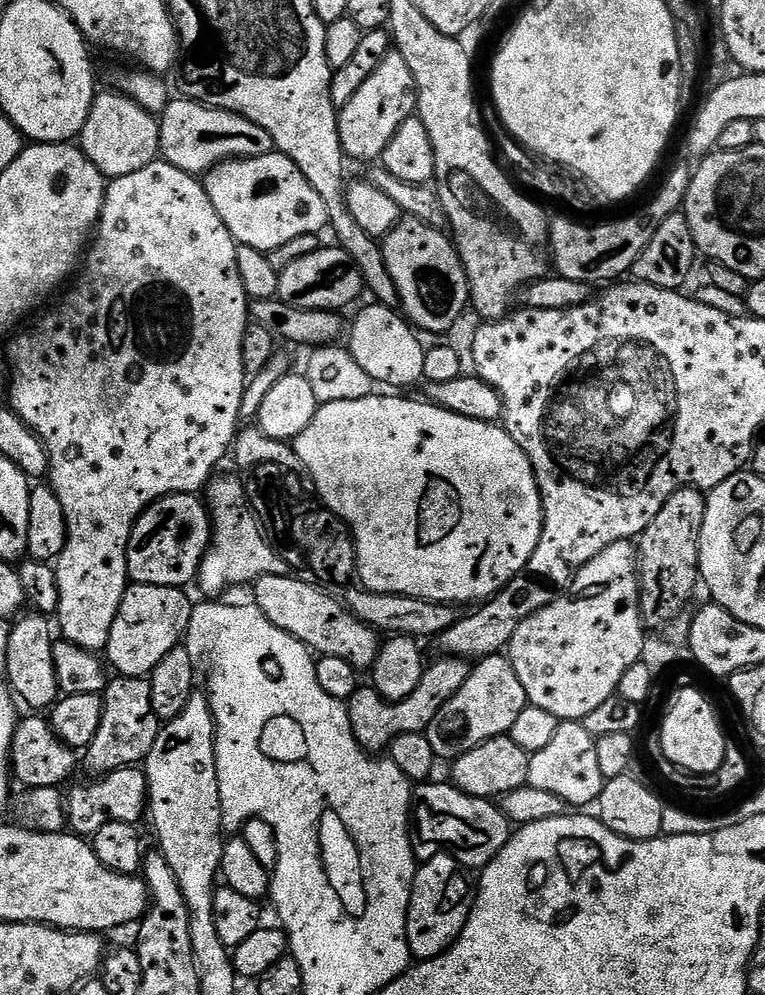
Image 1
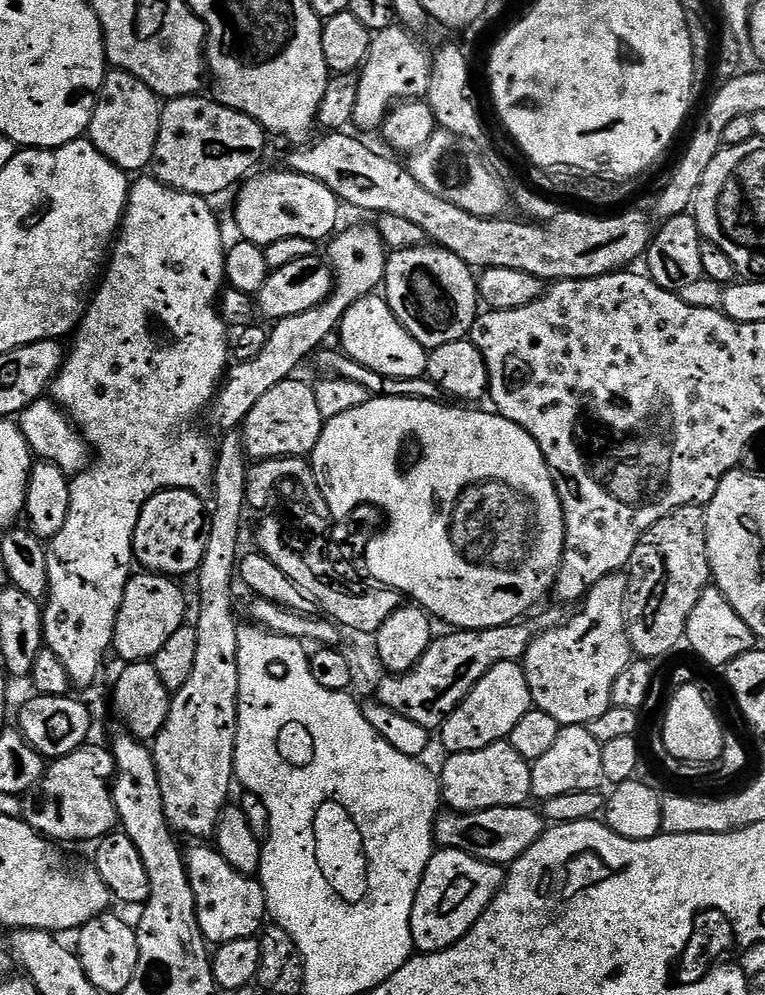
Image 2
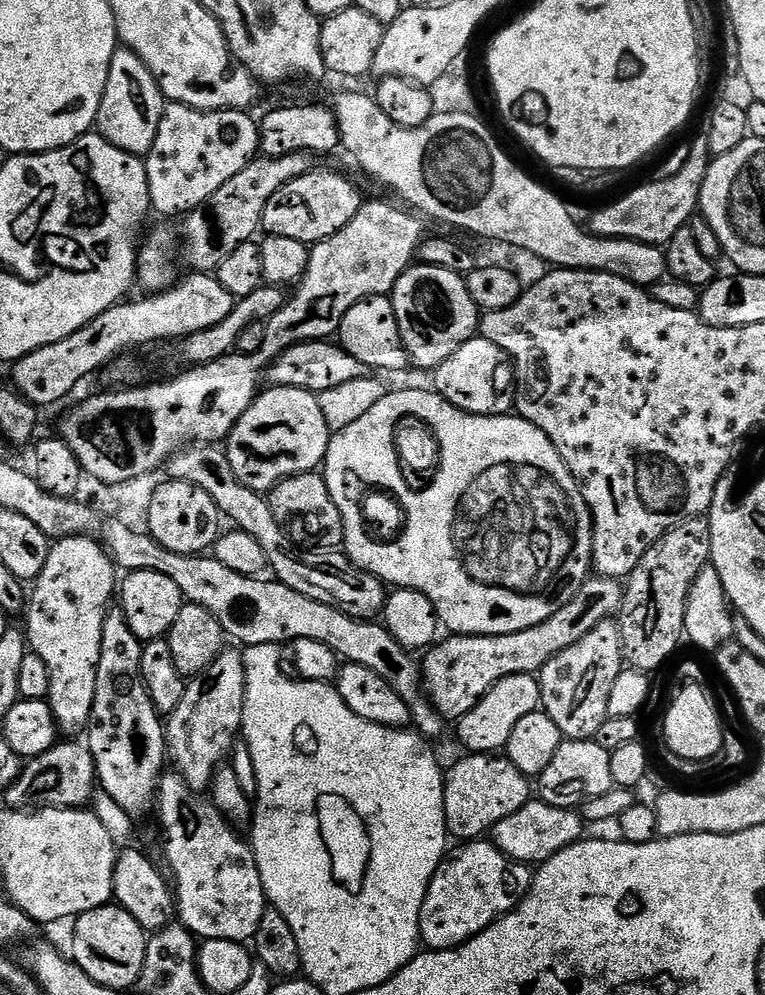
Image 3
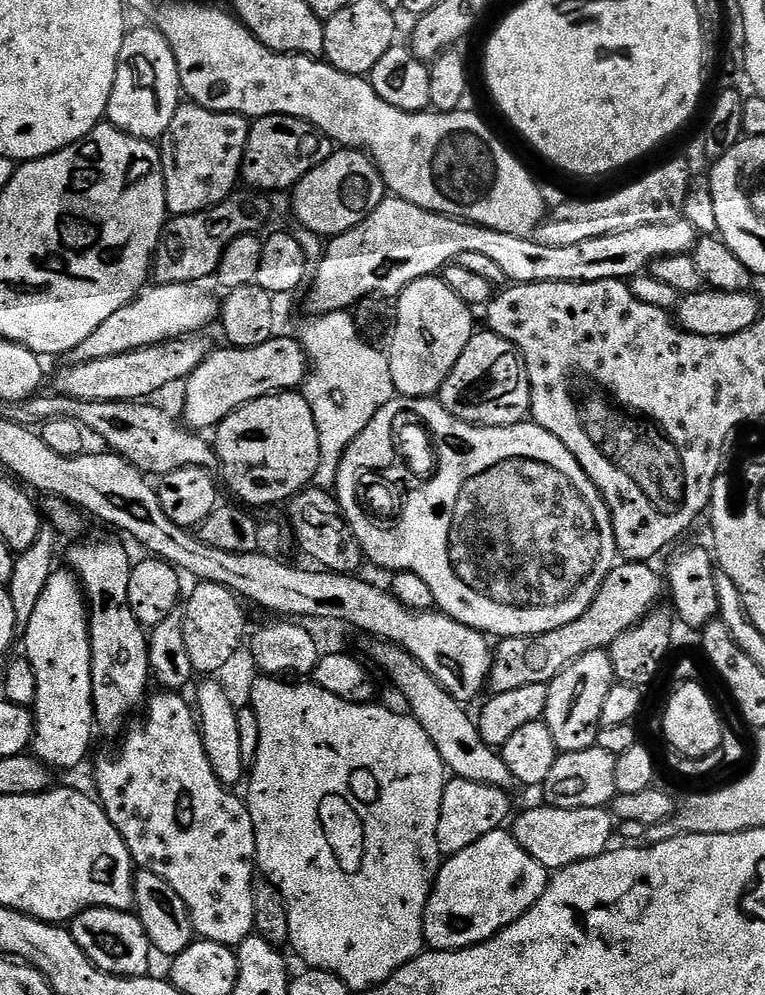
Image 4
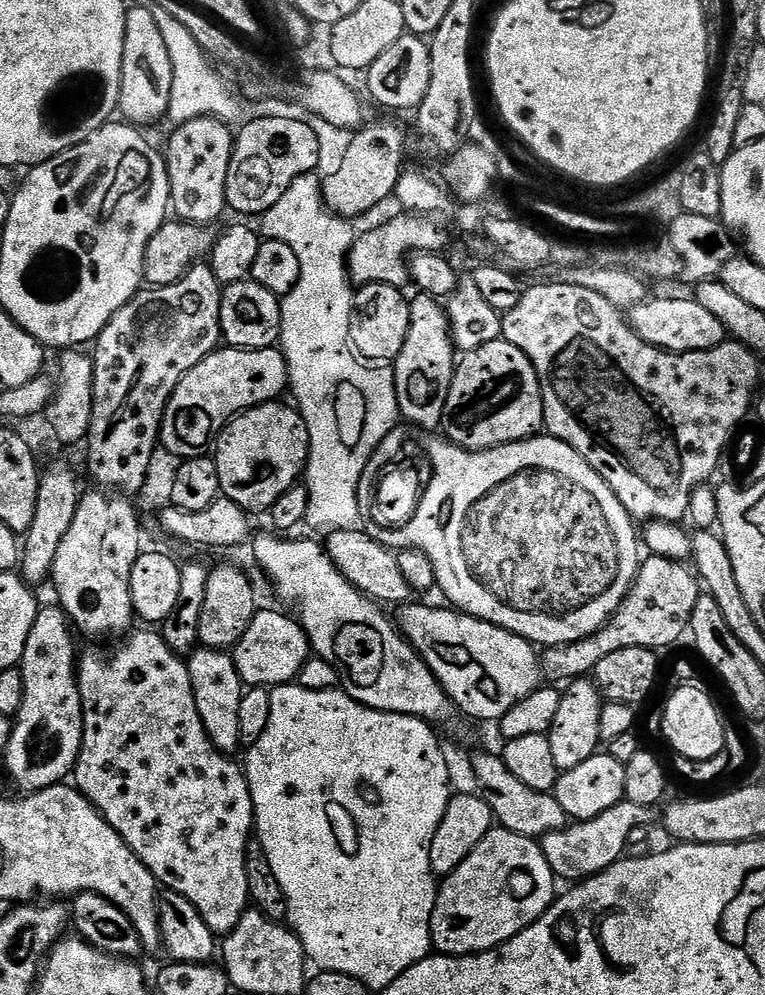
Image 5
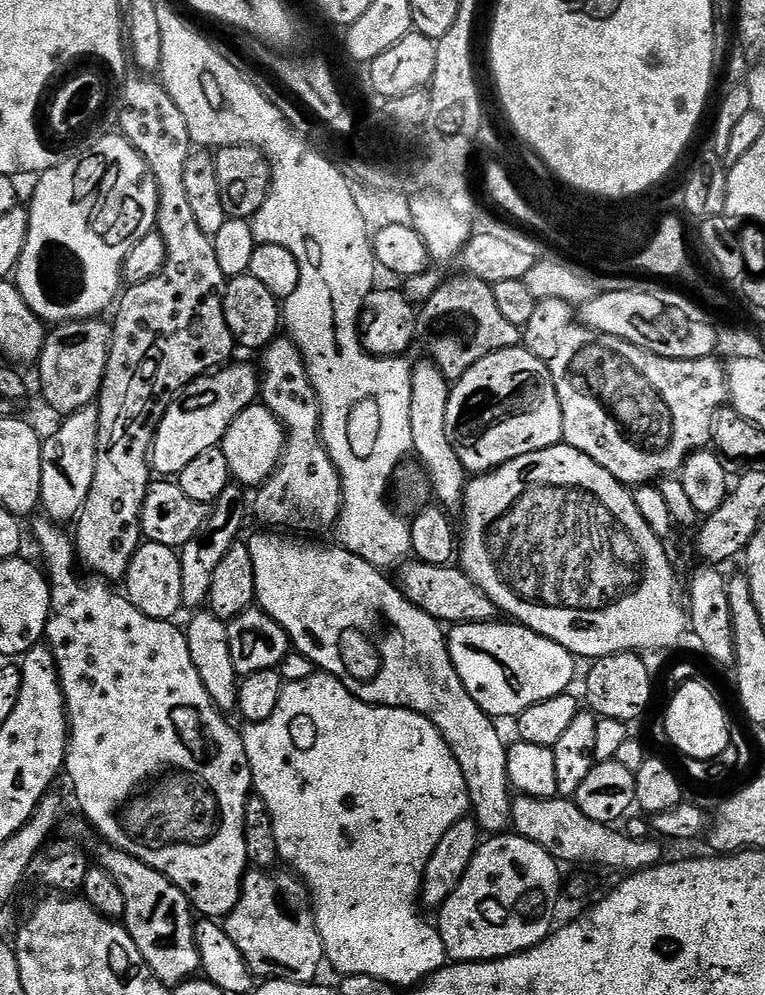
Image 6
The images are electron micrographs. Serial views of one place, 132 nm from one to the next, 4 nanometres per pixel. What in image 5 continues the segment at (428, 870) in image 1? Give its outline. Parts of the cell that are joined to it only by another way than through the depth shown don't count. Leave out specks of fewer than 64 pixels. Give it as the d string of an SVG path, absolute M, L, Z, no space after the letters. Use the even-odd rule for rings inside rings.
M493 826L486 838L470 850L466 862L458 866L446 877L443 877L436 893L436 905L432 915L432 946L437 953L445 956L475 956L477 952L489 952L499 944L505 944L514 934L526 930L552 904L558 895L558 877L550 870L550 862L546 862L546 854L539 843L531 836L514 834L514 830L506 830Z

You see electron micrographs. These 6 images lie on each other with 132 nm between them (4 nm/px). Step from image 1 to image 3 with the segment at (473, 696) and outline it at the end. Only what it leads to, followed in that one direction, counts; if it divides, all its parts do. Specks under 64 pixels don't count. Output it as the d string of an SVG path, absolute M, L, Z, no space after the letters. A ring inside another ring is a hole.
M510 674L510 678L502 678L476 705L474 710L470 710L455 725L456 736L460 739L460 744L468 754L496 754L507 749L510 733L514 726L518 726L519 720L526 718L526 714L537 711L541 707L540 702L540 682L535 675Z

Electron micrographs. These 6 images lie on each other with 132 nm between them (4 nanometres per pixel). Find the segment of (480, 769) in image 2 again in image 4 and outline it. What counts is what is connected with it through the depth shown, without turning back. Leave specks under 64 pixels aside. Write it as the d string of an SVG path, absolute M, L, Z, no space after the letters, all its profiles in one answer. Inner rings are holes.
M449 779L442 794L442 810L438 818L436 835L441 853L445 857L453 856L466 850L466 846L474 846L478 838L486 838L486 834L501 831L509 819L508 811L512 808L508 795L505 789L488 786L482 782Z

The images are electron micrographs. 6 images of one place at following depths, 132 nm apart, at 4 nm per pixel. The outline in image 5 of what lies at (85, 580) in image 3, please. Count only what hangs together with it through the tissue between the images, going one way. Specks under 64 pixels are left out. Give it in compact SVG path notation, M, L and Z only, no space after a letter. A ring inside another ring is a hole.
M44 606L34 618L34 626L30 626L30 638L26 638L26 650L18 665L24 679L24 697L14 717L10 742L2 754L9 778L24 794L41 792L67 781L80 756L84 711L80 683L76 680L78 647L72 632L74 625L63 608Z

